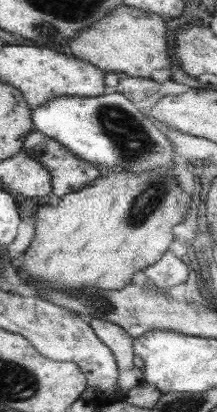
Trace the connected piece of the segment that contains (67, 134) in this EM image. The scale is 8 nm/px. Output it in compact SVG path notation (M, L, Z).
M117 91L96 97L58 96L32 110L30 117L35 131L56 140L68 152L89 164L94 164L102 173L120 171L141 174L155 172L160 168L163 168L164 172L170 172L170 166L173 164L174 151L167 137L153 125L150 118Z

